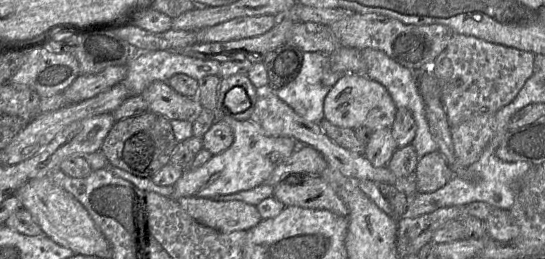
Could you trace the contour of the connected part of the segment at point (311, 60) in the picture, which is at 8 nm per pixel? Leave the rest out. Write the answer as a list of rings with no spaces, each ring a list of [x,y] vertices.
[[[303,52],[299,74],[276,95],[304,119],[319,123],[324,119],[324,99],[343,75],[332,71],[329,55]]]

